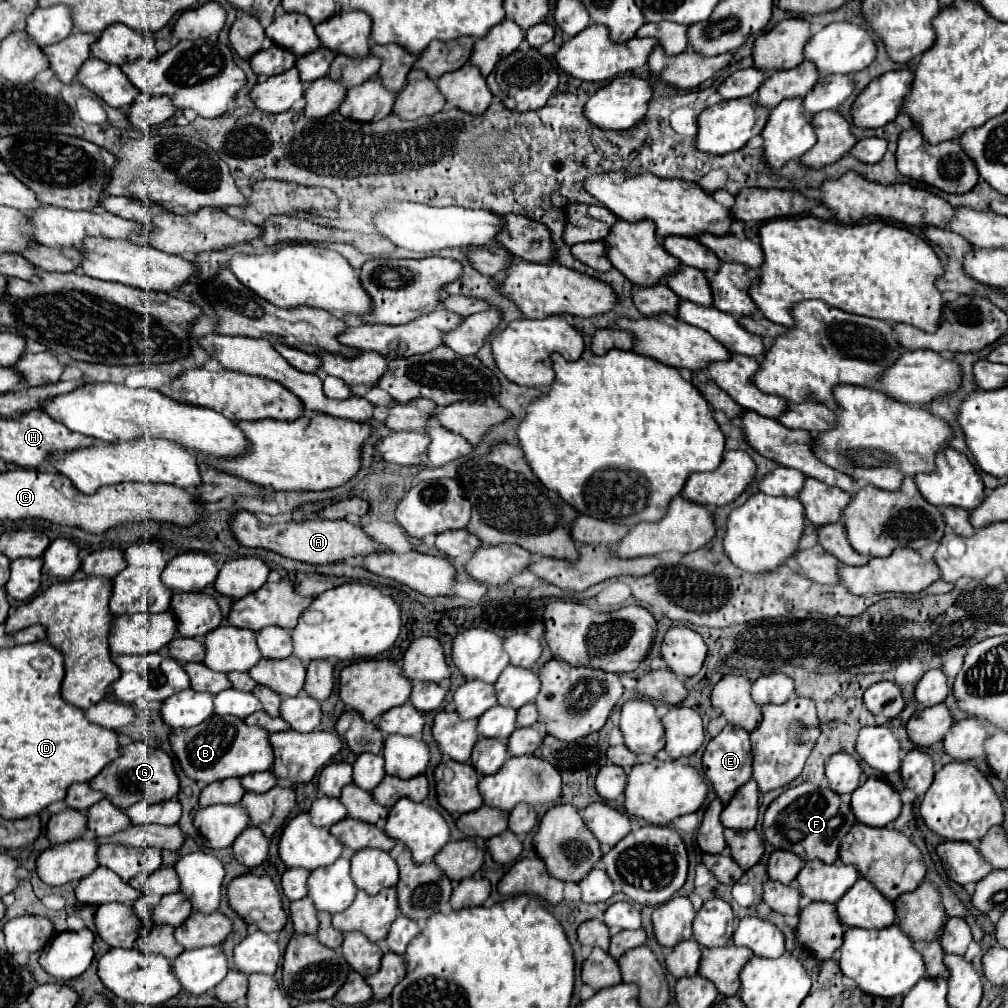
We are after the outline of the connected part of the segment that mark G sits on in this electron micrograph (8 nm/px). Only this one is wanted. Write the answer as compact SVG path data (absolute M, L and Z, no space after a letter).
M133 741L121 747L121 755L113 759L97 777L93 777L89 781L89 787L105 793L105 797L109 797L115 807L125 811L139 799L145 799L147 803L161 803L173 799L179 791L179 779L175 775L173 761L165 751L151 749L143 741Z

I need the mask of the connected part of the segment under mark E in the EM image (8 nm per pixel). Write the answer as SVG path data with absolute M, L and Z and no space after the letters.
M725 725L723 731L713 737L703 753L703 771L705 777L711 781L715 795L721 799L723 805L727 805L733 797L733 793L745 785L751 779L751 743L749 743L749 733L735 727L735 725Z

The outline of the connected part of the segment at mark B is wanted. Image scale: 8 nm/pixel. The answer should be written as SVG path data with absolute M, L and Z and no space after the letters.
M213 715L193 729L173 729L169 743L183 773L201 783L215 783L227 777L245 777L249 773L269 771L273 765L269 733L261 727L249 727L243 719L231 715Z

